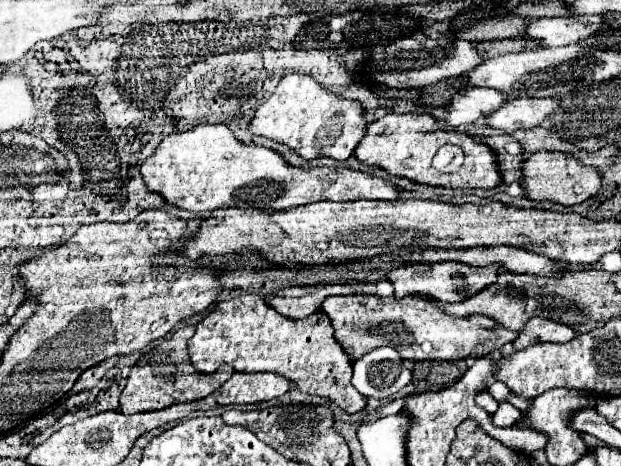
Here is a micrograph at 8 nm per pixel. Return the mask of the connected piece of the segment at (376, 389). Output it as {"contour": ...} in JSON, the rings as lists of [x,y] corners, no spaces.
{"contour":[[[382,346],[354,360],[354,388],[366,398],[390,398],[412,380],[394,348]]]}

